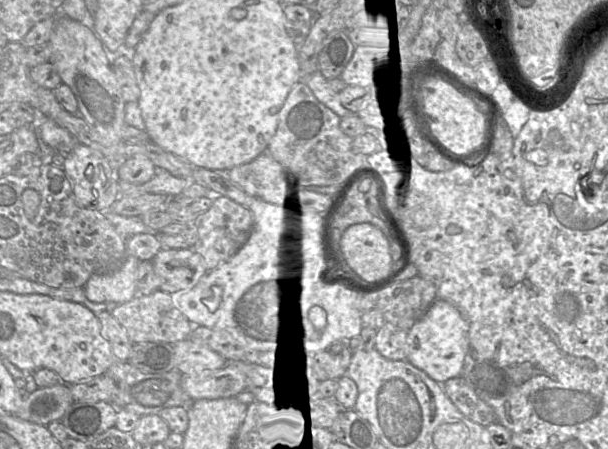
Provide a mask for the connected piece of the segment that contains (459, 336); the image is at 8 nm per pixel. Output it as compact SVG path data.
M436 299L423 317L408 330L406 360L442 385L449 379L461 376L468 334L469 324L458 309L445 300Z

